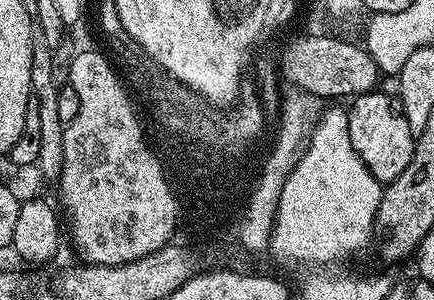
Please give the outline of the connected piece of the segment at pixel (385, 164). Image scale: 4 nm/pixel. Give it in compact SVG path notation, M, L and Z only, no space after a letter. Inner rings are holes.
M372 90L364 96L354 97L352 108L347 112L349 142L361 158L361 162L380 182L396 180L409 166L415 155L416 137L409 130L409 122L403 113L403 106L393 96L386 96L381 90Z

